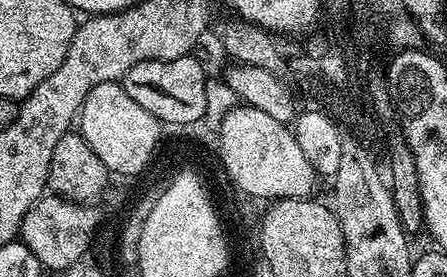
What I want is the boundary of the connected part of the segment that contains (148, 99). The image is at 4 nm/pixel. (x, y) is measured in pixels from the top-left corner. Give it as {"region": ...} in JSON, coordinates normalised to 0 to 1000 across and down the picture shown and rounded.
{"region":[[[434,199],[387,209],[385,217],[327,217],[306,224],[277,267],[275,321],[306,383],[333,397],[367,451],[436,448],[461,422],[459,318],[468,285],[465,264],[454,264],[450,235],[436,220]]]}

